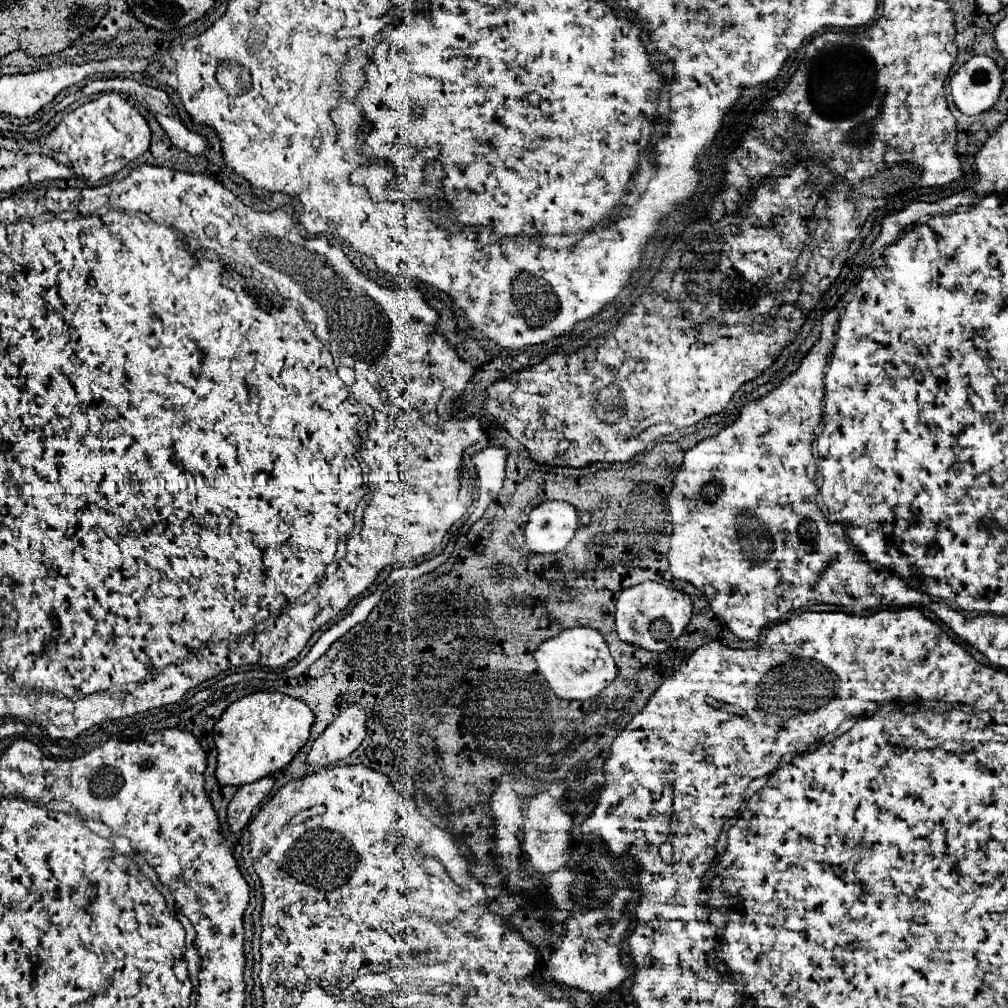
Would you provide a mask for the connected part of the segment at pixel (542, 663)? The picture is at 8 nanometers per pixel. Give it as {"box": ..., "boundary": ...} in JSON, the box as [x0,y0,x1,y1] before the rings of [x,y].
{"box":[535,627,617,699],"boundary":[[[571,627],[561,635],[543,641],[535,651],[535,661],[539,673],[561,699],[595,699],[617,677],[617,665],[607,649],[607,643],[601,633],[591,627]]]}

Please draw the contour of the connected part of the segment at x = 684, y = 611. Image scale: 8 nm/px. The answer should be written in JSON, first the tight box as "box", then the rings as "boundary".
{"box":[615,581,693,653],"boundary":[[[653,581],[629,587],[617,599],[615,621],[617,621],[619,639],[629,645],[635,645],[639,649],[645,649],[645,651],[663,653],[671,647],[671,643],[675,639],[681,637],[681,633],[689,625],[691,609],[693,609],[691,599],[683,591],[669,589],[669,587],[653,583]]]}

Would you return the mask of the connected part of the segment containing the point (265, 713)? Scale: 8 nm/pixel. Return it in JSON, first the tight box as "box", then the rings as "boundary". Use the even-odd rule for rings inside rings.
{"box":[213,691,313,787],"boundary":[[[259,691],[231,703],[213,727],[219,753],[217,781],[241,787],[279,771],[307,743],[313,719],[311,709],[303,701],[283,693]]]}

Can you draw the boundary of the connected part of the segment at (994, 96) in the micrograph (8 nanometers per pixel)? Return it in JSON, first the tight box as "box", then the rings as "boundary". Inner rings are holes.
{"box":[949,55,1003,115],"boundary":[[[973,55],[955,71],[949,85],[957,109],[965,115],[979,115],[997,103],[1003,79],[991,57]]]}

